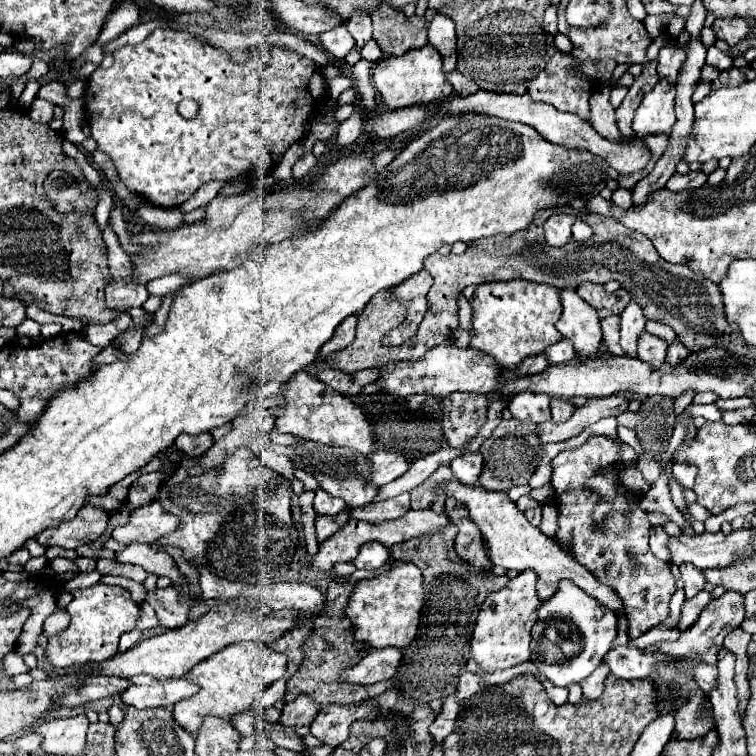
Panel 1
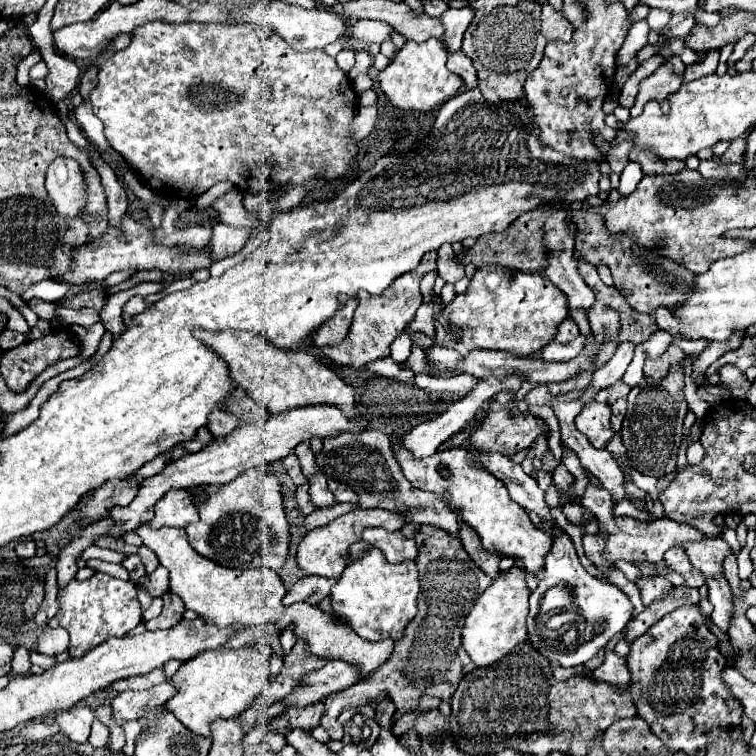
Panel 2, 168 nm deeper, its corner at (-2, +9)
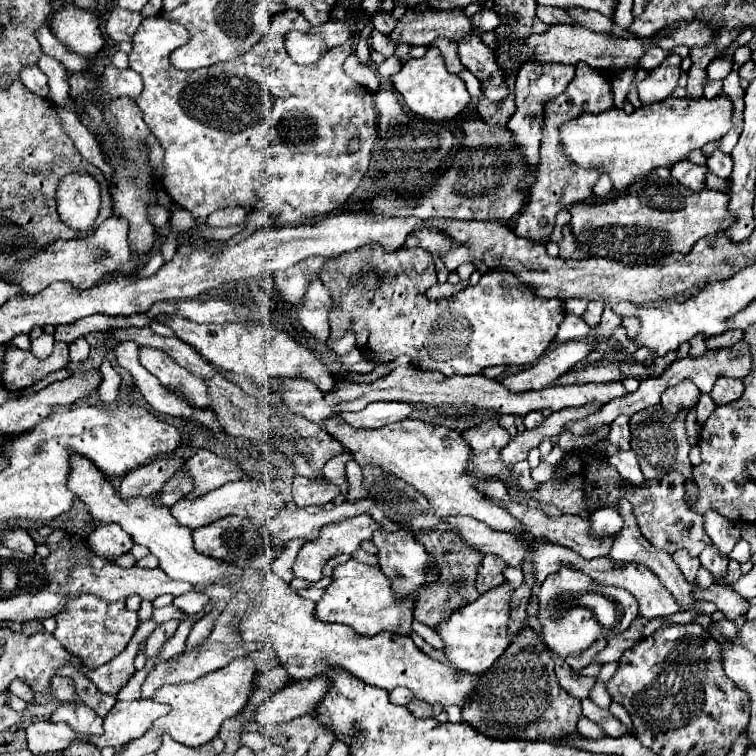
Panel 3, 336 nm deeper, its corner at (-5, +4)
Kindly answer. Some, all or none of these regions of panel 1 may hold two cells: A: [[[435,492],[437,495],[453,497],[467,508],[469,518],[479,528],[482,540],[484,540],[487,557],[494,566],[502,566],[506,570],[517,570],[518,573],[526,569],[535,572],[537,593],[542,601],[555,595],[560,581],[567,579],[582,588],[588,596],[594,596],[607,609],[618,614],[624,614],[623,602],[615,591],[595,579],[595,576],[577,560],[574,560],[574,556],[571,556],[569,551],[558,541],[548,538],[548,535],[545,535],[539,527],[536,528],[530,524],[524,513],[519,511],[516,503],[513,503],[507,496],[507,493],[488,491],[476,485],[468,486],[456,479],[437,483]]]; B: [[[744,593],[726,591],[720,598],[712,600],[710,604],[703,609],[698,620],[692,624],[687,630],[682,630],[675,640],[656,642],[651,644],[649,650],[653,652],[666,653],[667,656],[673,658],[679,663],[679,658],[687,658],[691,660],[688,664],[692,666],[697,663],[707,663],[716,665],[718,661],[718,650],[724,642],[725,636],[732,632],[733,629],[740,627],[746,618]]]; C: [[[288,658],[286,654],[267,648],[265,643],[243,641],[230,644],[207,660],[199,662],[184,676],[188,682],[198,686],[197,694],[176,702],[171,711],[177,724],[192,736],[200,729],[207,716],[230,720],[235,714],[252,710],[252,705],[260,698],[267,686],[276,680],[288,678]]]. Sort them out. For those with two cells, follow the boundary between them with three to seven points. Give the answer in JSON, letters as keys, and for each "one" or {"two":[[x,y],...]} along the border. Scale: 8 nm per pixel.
{"A":"one","B":"one","C":"one"}

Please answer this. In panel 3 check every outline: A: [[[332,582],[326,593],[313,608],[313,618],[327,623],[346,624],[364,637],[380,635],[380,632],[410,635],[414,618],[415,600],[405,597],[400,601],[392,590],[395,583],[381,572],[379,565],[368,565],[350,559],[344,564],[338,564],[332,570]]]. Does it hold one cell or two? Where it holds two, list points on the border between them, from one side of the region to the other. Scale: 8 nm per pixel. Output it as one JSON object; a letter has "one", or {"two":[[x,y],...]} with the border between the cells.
{"A":"one"}

